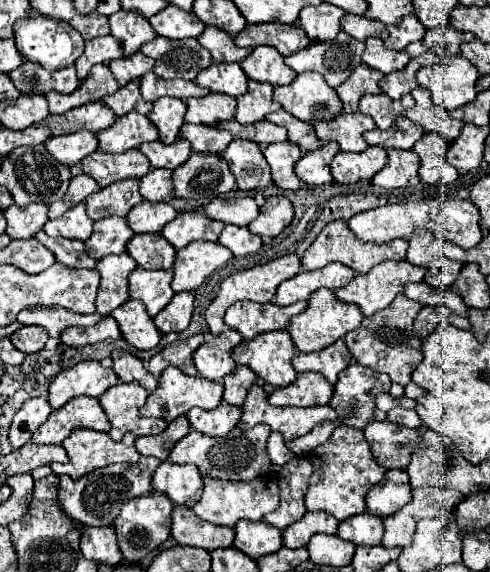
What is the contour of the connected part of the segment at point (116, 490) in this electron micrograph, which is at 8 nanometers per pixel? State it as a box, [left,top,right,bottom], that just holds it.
[59,456,161,526]

